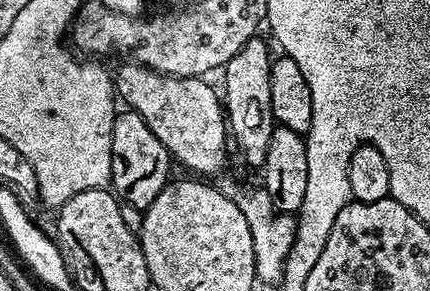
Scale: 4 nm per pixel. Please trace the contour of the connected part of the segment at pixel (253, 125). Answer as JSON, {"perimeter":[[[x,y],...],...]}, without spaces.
{"perimeter":[[[258,36],[242,42],[239,52],[235,52],[233,59],[223,67],[225,74],[225,94],[223,90],[223,105],[227,119],[227,130],[231,135],[231,142],[237,145],[241,158],[249,166],[264,167],[267,160],[267,144],[271,144],[271,132],[275,125],[273,109],[271,108],[271,64],[274,59],[269,55],[270,43]]]}

